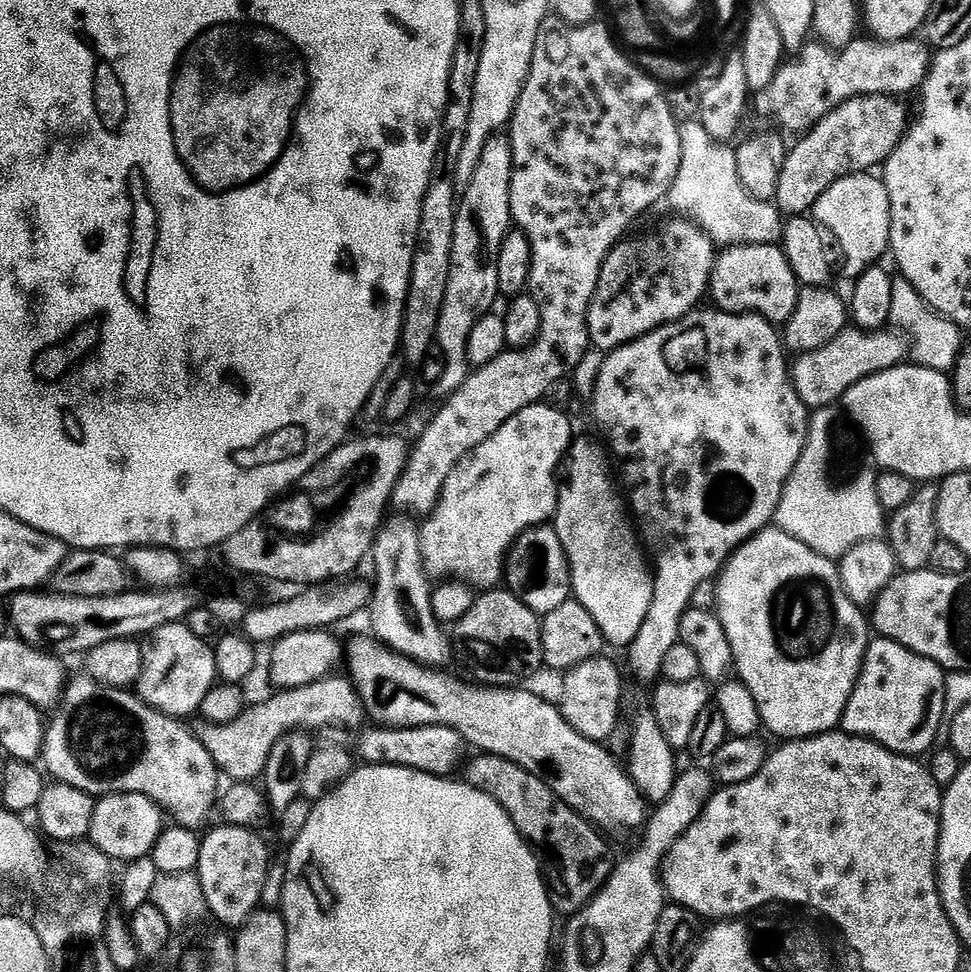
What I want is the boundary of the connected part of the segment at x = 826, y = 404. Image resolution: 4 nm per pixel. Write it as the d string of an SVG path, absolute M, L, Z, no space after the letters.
M849 326L826 346L795 357L790 368L792 387L795 388L801 402L810 410L831 409L831 404L835 400L836 403L843 401L846 390L862 382L862 378L870 378L882 370L890 370L898 364L905 363L906 350L904 354L904 344L899 338L901 339L892 330L866 332Z

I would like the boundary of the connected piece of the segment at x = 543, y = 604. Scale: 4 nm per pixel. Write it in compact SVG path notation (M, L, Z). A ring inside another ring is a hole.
M555 527L531 528L512 543L504 561L503 583L507 591L514 593L530 611L541 618L550 610L562 606L562 602L573 599L572 571L568 565L568 555Z

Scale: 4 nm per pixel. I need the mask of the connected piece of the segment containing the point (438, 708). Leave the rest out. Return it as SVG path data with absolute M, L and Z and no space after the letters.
M371 635L356 636L349 644L346 644L346 669L347 675L350 677L352 684L356 687L356 693L360 696L360 702L364 705L365 713L369 717L372 716L377 721L377 725L385 728L416 728L416 727L449 727L450 730L457 731L461 735L465 744L476 747L481 753L489 756L501 756L510 762L514 762L518 766L522 766L522 770L526 770L530 774L534 774L538 778L542 778L542 782L546 782L546 786L550 786L550 790L554 790L554 794L558 794L558 798L562 798L562 802L566 802L578 815L583 816L589 824L596 825L597 829L605 830L609 828L612 832L620 832L623 828L637 828L643 829L646 821L650 816L650 808L646 803L644 795L638 790L638 786L634 786L634 782L628 777L625 765L620 764L607 752L607 747L604 744L595 744L586 738L582 738L582 734L578 734L578 730L574 730L564 720L564 715L560 713L559 707L555 703L552 704L548 700L543 700L540 696L535 696L532 692L527 692L527 687L524 686L509 686L506 688L494 688L491 686L477 686L475 683L463 684L460 680L455 680L452 676L443 676L445 673L440 670L433 670L426 668L422 664L416 664L413 660L407 660L405 656L397 656L396 653L391 652L389 648L385 648L379 640L373 638Z

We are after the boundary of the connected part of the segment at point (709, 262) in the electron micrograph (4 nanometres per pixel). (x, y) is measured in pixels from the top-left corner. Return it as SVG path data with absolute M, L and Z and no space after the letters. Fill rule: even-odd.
M672 218L665 228L649 236L634 236L621 240L608 255L590 302L588 339L593 349L605 354L689 316L701 307L700 299L708 296L708 282L718 252L704 232L683 218Z

